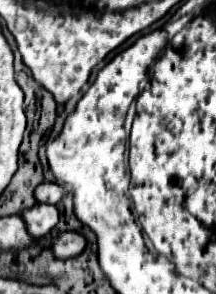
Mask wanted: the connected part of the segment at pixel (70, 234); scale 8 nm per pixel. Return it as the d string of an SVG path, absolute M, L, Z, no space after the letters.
M66 231L60 233L60 237L52 243L52 251L58 259L68 259L74 255L80 255L86 247L86 237L74 231Z

